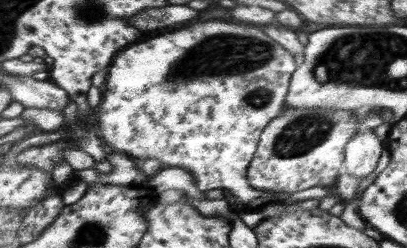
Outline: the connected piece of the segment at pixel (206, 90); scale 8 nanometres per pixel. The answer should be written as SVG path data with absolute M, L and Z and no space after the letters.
M223 17L213 19L213 21L201 21L201 23L193 23L189 27L185 25L177 26L173 33L165 33L163 35L153 35L144 43L137 43L125 48L112 61L107 72L105 83L105 93L103 93L103 101L99 111L97 111L97 129L103 139L105 154L123 154L131 158L139 158L142 160L159 159L166 166L179 166L190 171L195 176L196 186L203 193L210 189L228 189L231 191L241 203L248 205L250 201L257 198L271 198L274 195L281 195L282 192L273 192L267 190L258 190L251 187L247 179L248 167L256 153L260 135L265 126L275 119L284 109L284 101L288 95L291 77L296 70L297 62L295 57L289 51L285 51L279 43L275 43L273 39L269 39L267 35L263 35L260 27L245 23L235 23L235 21L223 21Z

